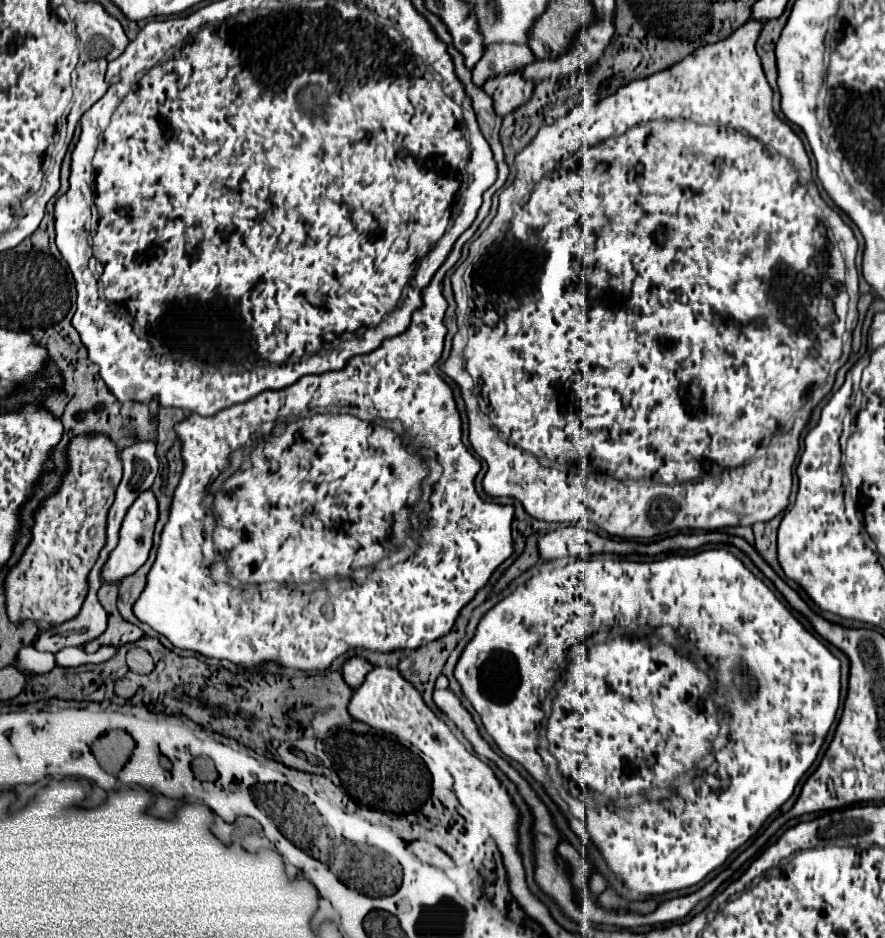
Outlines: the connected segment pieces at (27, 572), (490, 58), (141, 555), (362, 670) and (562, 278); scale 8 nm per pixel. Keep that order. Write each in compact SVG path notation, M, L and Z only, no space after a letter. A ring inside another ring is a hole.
M77 436L69 444L69 472L63 480L61 492L57 496L45 498L35 513L33 540L25 550L23 558L7 574L7 616L11 622L49 622L49 626L71 620L79 614L83 600L87 596L87 576L99 558L99 552L105 544L107 530L107 512L115 500L115 490L121 482L121 460L115 444L107 436Z
M489 44L473 68L473 82L481 86L487 78L523 70L523 66L531 64L533 60L535 56L527 44Z
M143 492L139 494L139 498L135 500L135 504L131 506L131 510L127 512L121 532L119 532L119 544L117 548L111 552L107 564L103 566L103 580L105 582L121 582L125 576L135 574L149 558L149 550L153 546L153 530L155 530L155 522L159 518L159 502L155 498L155 494Z
M353 656L353 658L349 658L349 660L343 664L343 670L341 670L341 672L343 672L345 682L347 682L351 688L359 688L371 668L373 668L373 666L371 666L365 658Z
M749 20L749 22L745 22L745 24L743 24L743 26L741 26L741 28L739 28L739 30L735 30L735 32L733 32L733 34L731 34L731 36L729 36L729 38L725 38L725 40L721 40L721 42L717 42L717 44L709 44L709 46L703 46L703 48L699 48L699 52L693 52L693 54L691 54L691 56L687 56L687 58L685 58L685 60L681 60L681 62L679 62L679 64L673 64L673 66L671 66L671 68L665 68L665 70L663 70L663 72L657 72L657 74L655 74L655 76L649 76L649 78L643 78L643 80L635 80L635 82L631 82L631 84L627 84L627 86L623 86L623 88L619 88L619 90L617 90L617 92L615 92L615 94L613 94L613 96L607 96L607 100L599 100L599 102L597 102L597 104L593 104L593 106L585 106L585 104L577 104L577 106L575 106L575 108L573 108L573 110L571 110L571 112L569 112L569 114L567 114L567 116L563 116L563 118L559 118L559 120L555 120L555 122L553 122L553 124L549 124L549 126L541 126L541 128L539 128L539 132L537 132L537 136L535 136L535 138L533 138L533 140L531 140L531 144L527 144L527 146L525 146L525 148L523 148L523 150L521 150L521 152L519 152L519 154L517 154L517 156L515 156L515 158L517 158L517 178L515 178L515 182L513 182L513 184L511 184L511 186L509 186L509 188L507 188L507 190L503 190L503 192L501 192L501 194L499 194L499 206L498 206L498 211L497 211L497 215L496 215L496 216L495 216L495 217L494 217L494 219L493 219L493 220L492 220L492 222L491 222L491 223L490 223L490 225L489 225L489 227L488 227L488 228L487 228L487 229L486 229L486 230L485 230L485 231L484 231L484 232L483 232L483 233L482 233L482 234L481 234L481 235L480 235L480 236L479 236L479 238L477 238L477 240L476 240L476 241L474 241L474 242L473 242L473 244L472 244L472 246L471 246L471 247L470 247L470 252L469 252L469 256L468 256L468 258L467 258L467 259L466 259L466 260L465 260L465 262L464 262L464 263L463 263L463 264L462 264L462 265L461 265L461 266L459 266L459 267L458 267L458 268L457 268L457 269L456 269L456 271L455 271L455 274L453 274L453 275L452 275L452 276L451 276L451 284L452 284L452 289L453 289L453 296L455 296L455 302L456 302L456 305L457 305L457 308L456 308L456 316L457 316L457 324L459 324L459 332L457 332L457 334L455 334L455 338L453 338L453 350L451 350L451 354L449 354L449 358L447 358L447 360L445 360L445 362L443 362L443 364L441 364L441 370L443 370L443 372L445 372L445 374L447 374L447 376L449 376L449 378L453 378L453 380L455 380L455 382L457 382L457 384L459 384L459 386L461 386L461 396L463 396L463 400L465 400L465 408L467 408L467 418L469 418L469 442L471 442L471 446L473 446L473 450L475 450L475 452L477 452L477 454L479 454L479 456L483 456L483 460L485 460L485 462L487 462L487 474L485 474L485 478L483 478L483 490L485 490L485 494L487 494L487 496L489 496L489 498L503 498L503 496L507 496L507 498L513 498L513 500L517 500L517 502L521 502L521 504L523 504L523 510L525 510L525 512L527 512L527 514L529 514L529 516L531 516L531 518L535 518L535 520L543 520L543 522L591 522L591 524L595 524L595 526L599 526L599 528L601 528L601 530L605 530L605 532L607 532L607 534L611 534L611 536L619 536L619 538L653 538L653 536L665 536L665 534L673 534L673 532L679 532L679 530L721 530L721 528L731 528L731 526L753 526L753 524L757 524L757 522L767 522L767 520L771 520L771 518L775 518L775 516L777 516L777 514L779 514L779 512L783 512L783 510L785 510L785 508L787 508L787 504L789 504L789 494L791 494L791 468L793 468L793 462L795 462L795 456L797 456L797 450L799 450L799 436L801 436L801 432L803 432L803 428L805 428L805 426L807 426L807 422L809 422L809 416L811 416L811 410L813 410L813 408L815 408L815 406L817 406L817 404L819 404L819 402L821 402L821 398L823 398L823 396L825 396L825 394L827 394L827 392L829 392L829 390L831 390L831 384L834 384L834 381L835 381L835 375L836 375L836 374L837 374L837 371L838 371L838 369L839 369L839 368L840 368L840 367L841 367L841 366L843 366L843 365L844 365L844 364L845 364L845 363L846 363L846 362L847 362L847 360L848 360L848 359L849 359L849 356L850 356L850 353L851 353L851 342L852 342L852 331L850 331L850 332L849 332L849 333L847 333L847 335L846 335L846 336L845 336L845 338L844 338L844 339L843 339L843 348L842 348L842 353L841 353L841 356L840 356L840 357L839 357L839 352L841 352L841 336L843 336L843 328L845 328L845 314L847 314L847 316L846 316L846 318L858 318L858 310L857 310L857 306L856 306L856 304L857 304L857 303L858 303L858 300L859 300L859 297L860 297L860 293L859 293L859 274L858 274L858 271L857 271L857 268L856 268L856 265L855 265L855 264L856 264L856 256L857 256L857 251L858 251L858 241L857 241L857 239L856 239L856 237L855 237L855 236L853 236L853 232L851 232L851 228L849 228L849 226L847 226L847 224L845 224L845 222L843 222L843 220L841 220L841 216L840 216L840 215L839 215L839 213L838 213L838 210L837 210L837 209L836 209L836 208L834 208L834 207L831 207L831 208L829 208L829 205L828 205L828 204L827 204L827 203L826 203L826 202L825 202L825 201L824 201L824 200L823 200L823 198L822 198L822 197L821 197L821 195L820 195L820 192L819 192L819 189L818 189L818 186L817 186L817 183L816 183L816 181L815 181L815 180L814 180L814 178L813 178L813 174L812 174L812 168L811 168L811 165L810 165L810 160L809 160L809 157L808 157L808 155L807 155L807 154L805 154L805 148L803 148L803 142L801 142L801 138L799 138L799 136L797 136L797 134L795 134L795 132L793 132L793 130L791 130L791 128L789 128L789 126L787 126L787 124L785 124L785 122L783 122L783 120L779 120L779 118L777 118L777 116L775 116L775 112L773 112L773 106L771 106L771 102L773 102L773 92L771 92L771 86L769 86L769 82L767 82L767 78L765 78L765 74L763 74L763 68L761 68L761 58L759 58L759 56L757 56L757 52L755 52L755 42L757 42L757 38L759 38L759 32L761 32L761 28L763 28L763 24L761 24L761 22L755 22L755 20ZM467 263L473 263L473 272L471 272L471 288L469 288L469 296L471 296L471 300L473 300L473 304L471 304L471 312L469 312L469 318L467 318L467 328L469 328L469 342L467 342L467 328L465 328L465 318L466 318L466 316L467 316L467 313L468 313L468 310L469 310L469 306L468 306L468 304L469 304L469 296L467 296L467 290L466 290L466 283L465 283L465 281L464 281L464 273L465 273L465 270L466 270L466 269L467 269ZM801 310L805 310L805 314L807 314L807 316L809 316L809 318L811 318L811 330L809 330L809 328L807 328L807 326L809 326L809 324L807 324L807 320L805 320L805 316L803 316L803 312L801 312ZM463 344L467 344L467 346L465 346L465 360L467 360L467 370L469 370L469 374L471 374L471 376L475 376L475 378L477 378L477 386L479 386L479 402L477 402L477 398L475 398L475 394L473 394L473 388L475 388L475 384L473 384L473 380L471 380L471 376L467 376L467 370L465 370L465 364L463 364ZM479 406L481 406L481 410L483 410L483 412L485 412L485 414L487 414L487 416L489 416L489 420L491 420L491 422L493 422L493 426L495 426L495 428L497 428L497 430L499 430L499 432L495 432L495 428L491 428L491 422L489 422L489 420L487 420L487 416L485 416L485 414L483 414L483 412L479 412ZM659 480L661 480L661 484L665 484L665 486L663 486L663 488L659 488L659 486L657 486L657 488L649 488L649 486L647 486L647 484L649 484L649 482L655 482L655 484L659 484Z

